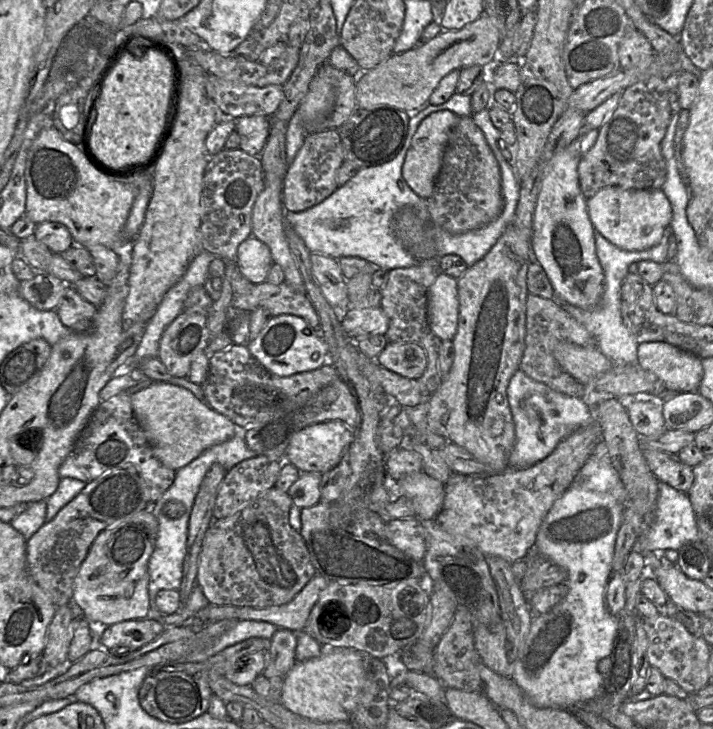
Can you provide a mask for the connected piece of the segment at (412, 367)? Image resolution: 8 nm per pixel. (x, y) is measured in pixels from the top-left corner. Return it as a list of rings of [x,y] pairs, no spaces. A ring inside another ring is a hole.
[[[388,342],[375,360],[385,369],[408,379],[417,379],[422,376],[427,366],[424,349],[412,342]]]

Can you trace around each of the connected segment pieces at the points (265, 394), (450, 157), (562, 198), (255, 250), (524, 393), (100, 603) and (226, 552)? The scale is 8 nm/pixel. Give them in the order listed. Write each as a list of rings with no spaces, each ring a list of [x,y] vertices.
[[[233,343],[224,350],[209,354],[209,372],[201,388],[204,401],[212,409],[227,416],[242,431],[246,431],[295,410],[338,376],[330,363],[311,371],[277,376],[251,355],[247,345]]]
[[[473,115],[460,117],[452,129],[445,147],[442,166],[435,181],[434,190],[428,199],[431,220],[451,234],[460,234],[482,228],[495,220],[502,211],[501,173],[498,161],[489,147]]]
[[[574,141],[556,153],[545,166],[533,215],[532,255],[546,272],[557,299],[592,309],[602,299],[604,272],[596,255],[595,229],[588,216],[587,199],[579,185],[581,156],[579,141]]]
[[[249,236],[239,244],[236,256],[237,268],[254,285],[266,281],[272,263],[269,248],[256,237]]]
[[[518,370],[507,387],[507,400],[515,426],[515,443],[509,455],[509,468],[526,468],[546,459],[568,435],[594,420],[586,399],[557,392]]]
[[[145,509],[102,531],[93,542],[74,580],[73,605],[91,624],[108,627],[125,621],[147,618],[150,609],[148,562],[154,550],[158,521]]]
[[[273,487],[237,513],[213,520],[200,553],[198,583],[211,604],[265,609],[292,601],[316,574],[300,532],[289,523],[292,499]]]

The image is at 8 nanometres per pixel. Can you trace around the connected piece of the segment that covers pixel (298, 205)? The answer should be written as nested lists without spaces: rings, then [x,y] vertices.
[[[337,129],[306,134],[282,184],[282,206],[286,212],[305,211],[329,197],[337,188],[336,174],[344,162],[344,150]]]

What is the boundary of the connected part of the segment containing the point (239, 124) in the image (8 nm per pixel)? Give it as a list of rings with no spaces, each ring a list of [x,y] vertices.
[[[242,116],[234,119],[235,131],[240,138],[239,149],[251,156],[260,156],[270,130],[270,117]]]

